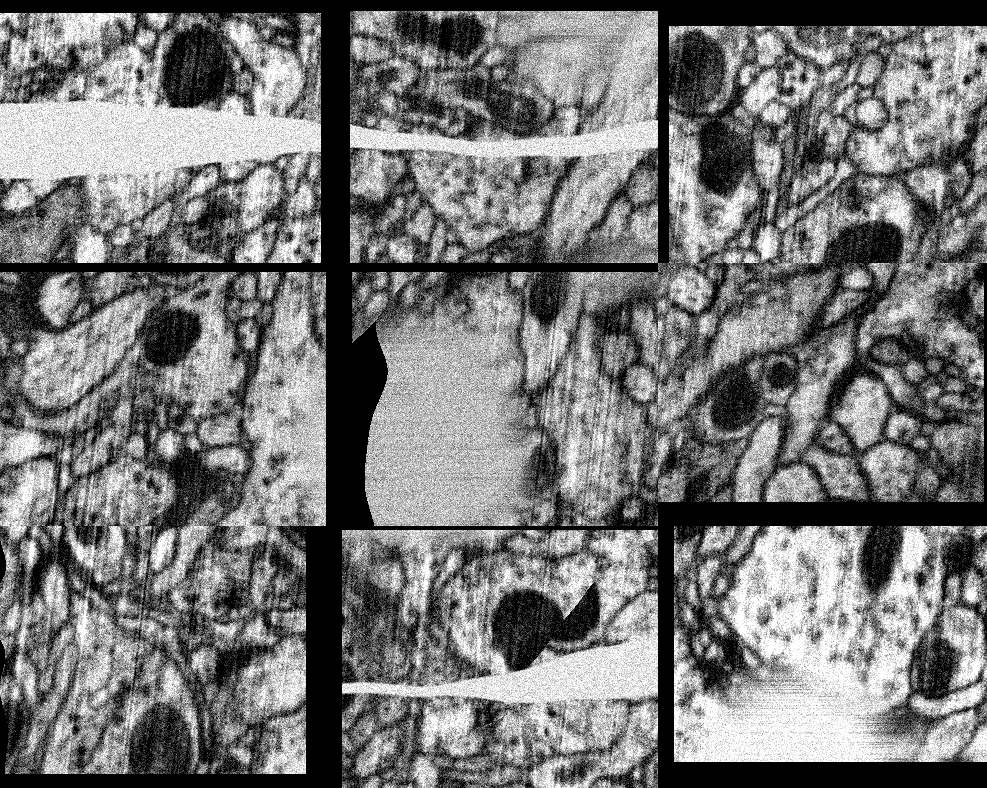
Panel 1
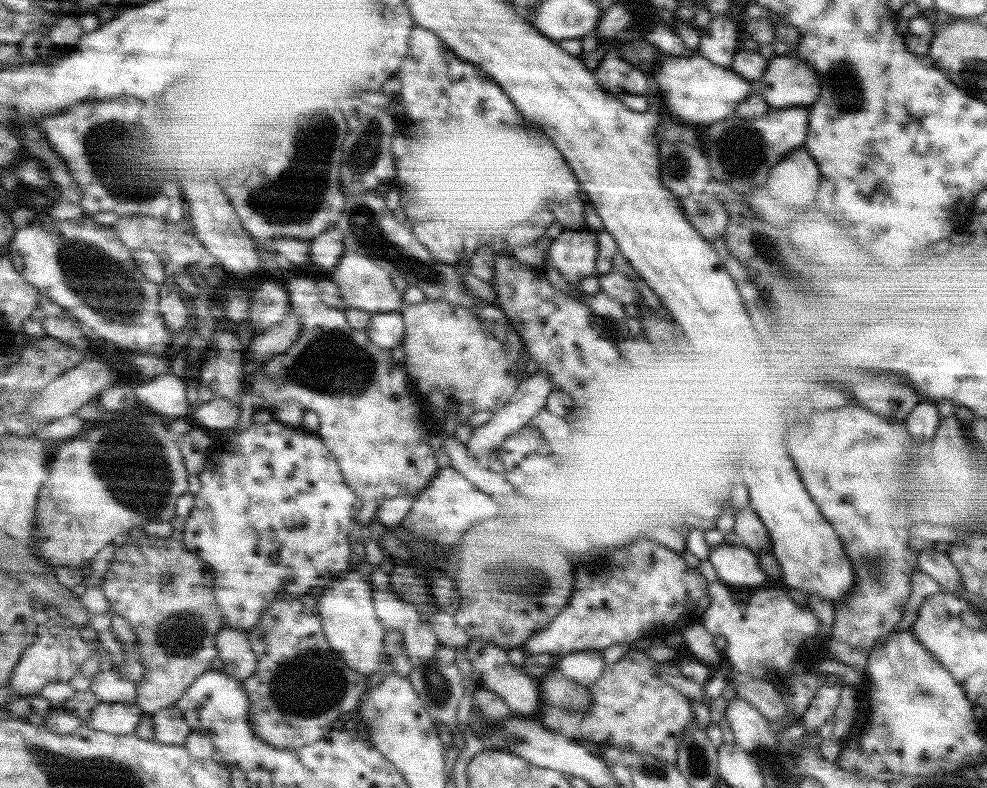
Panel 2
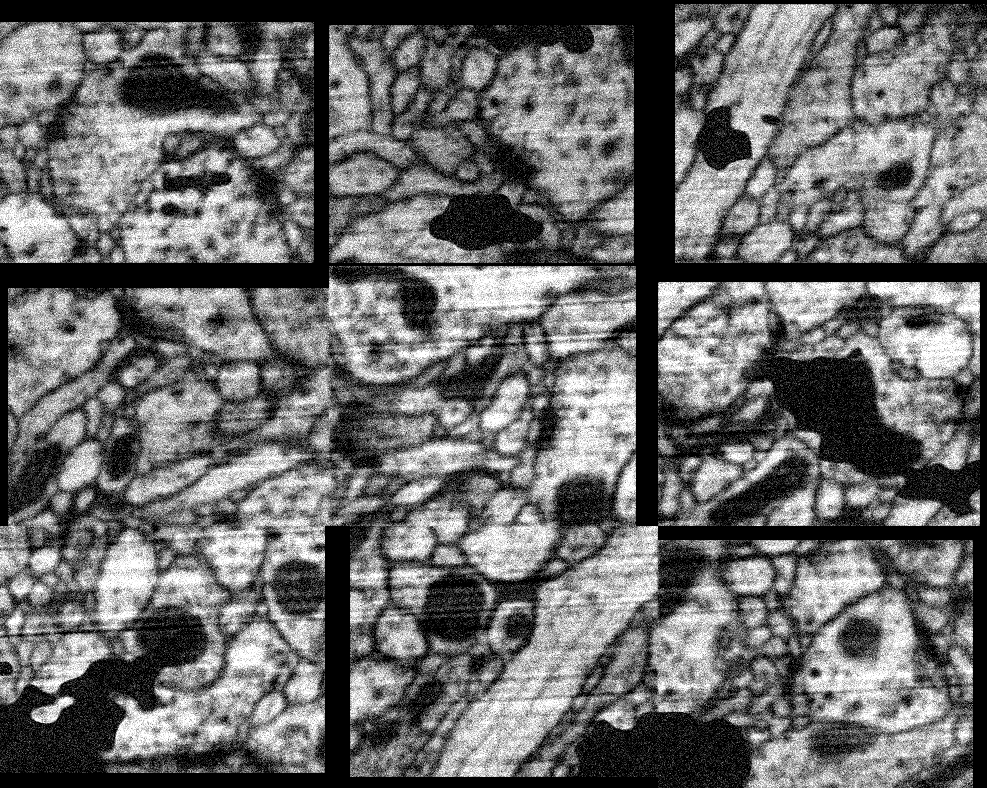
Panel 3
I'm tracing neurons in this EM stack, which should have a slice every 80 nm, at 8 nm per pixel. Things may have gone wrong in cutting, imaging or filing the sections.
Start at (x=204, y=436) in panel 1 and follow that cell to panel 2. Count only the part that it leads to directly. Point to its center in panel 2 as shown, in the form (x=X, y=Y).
(x=922, y=422)

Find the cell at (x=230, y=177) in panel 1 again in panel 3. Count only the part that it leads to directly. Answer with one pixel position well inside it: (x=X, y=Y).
(x=101, y=46)

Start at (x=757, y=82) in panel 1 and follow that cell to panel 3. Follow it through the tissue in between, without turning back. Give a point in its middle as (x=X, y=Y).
(x=924, y=229)

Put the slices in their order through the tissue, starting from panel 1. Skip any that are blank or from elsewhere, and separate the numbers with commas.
1, 2, 3

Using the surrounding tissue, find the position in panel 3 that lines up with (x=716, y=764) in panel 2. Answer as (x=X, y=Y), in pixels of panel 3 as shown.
(x=99, y=467)

